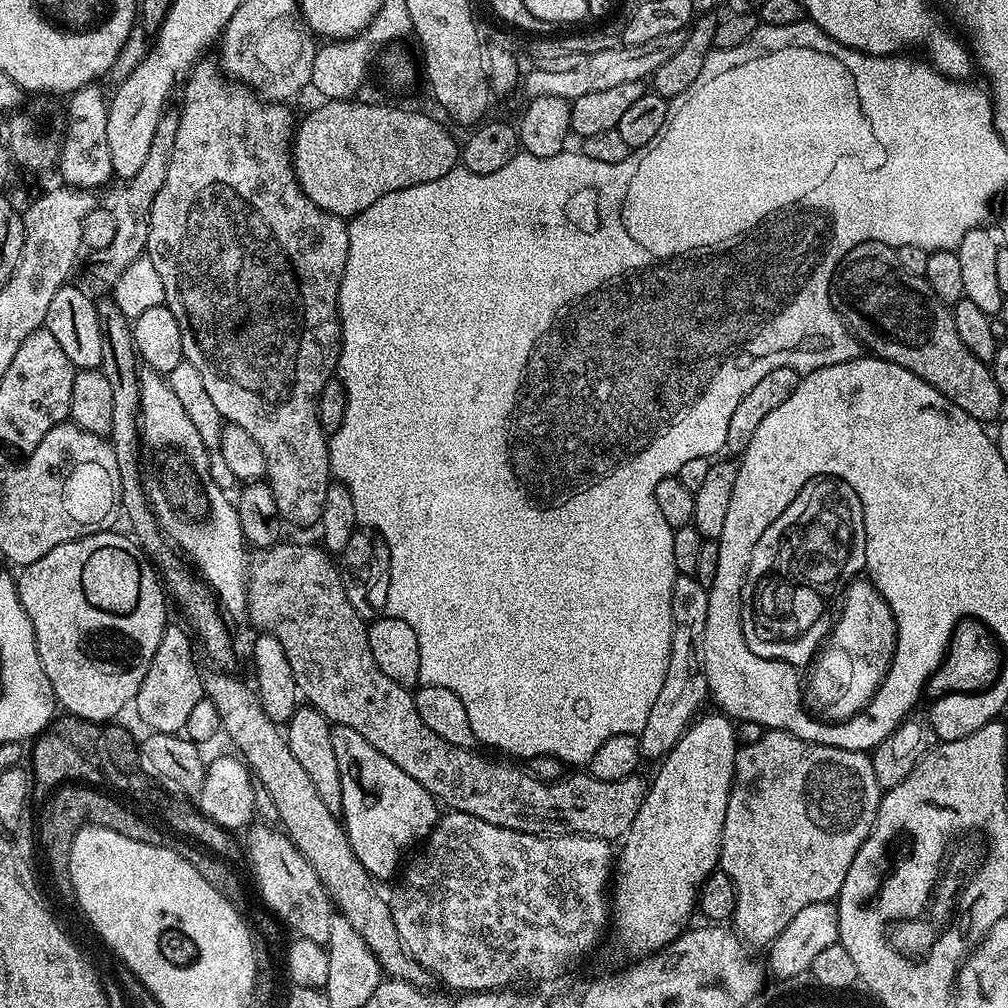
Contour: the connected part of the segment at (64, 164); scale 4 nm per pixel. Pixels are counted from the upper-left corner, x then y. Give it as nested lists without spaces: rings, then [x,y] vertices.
[[[97,83],[80,87],[69,95],[66,112],[66,126],[62,132],[58,173],[69,187],[98,190],[110,178],[113,179],[113,162],[107,145],[106,118],[108,117],[107,97]]]

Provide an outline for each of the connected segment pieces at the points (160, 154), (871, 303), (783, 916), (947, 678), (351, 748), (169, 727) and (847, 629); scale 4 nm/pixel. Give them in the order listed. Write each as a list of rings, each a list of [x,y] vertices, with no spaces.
[[[176,108],[165,109],[162,118],[158,120],[157,129],[154,130],[153,141],[150,144],[149,156],[138,170],[138,174],[129,179],[122,187],[111,209],[115,218],[114,242],[110,242],[108,248],[99,249],[95,253],[96,260],[102,267],[108,268],[109,277],[115,278],[130,266],[139,256],[145,255],[150,230],[150,210],[153,208],[154,198],[157,197],[163,183],[166,180],[166,173],[170,166],[170,157],[174,150],[174,139],[178,134],[180,125],[180,111]]]
[[[862,242],[854,250],[847,253],[837,265],[832,275],[830,295],[832,305],[839,312],[840,317],[853,332],[861,345],[866,346],[869,353],[875,354],[881,360],[889,360],[906,370],[910,370],[918,378],[922,378],[930,386],[934,386],[958,410],[966,410],[970,418],[981,422],[993,422],[1001,419],[1006,397],[1002,390],[998,390],[998,382],[994,382],[992,369],[987,363],[974,354],[958,338],[958,330],[954,326],[952,308],[940,300],[938,294],[928,285],[925,277],[910,274],[905,270],[902,262],[898,262],[896,249],[882,242]]]
[[[777,728],[765,731],[764,736],[758,738],[758,742],[750,742],[737,747],[736,765],[732,775],[732,789],[726,802],[726,822],[720,839],[718,868],[734,882],[736,909],[732,915],[731,923],[741,940],[749,945],[771,945],[776,936],[782,934],[782,930],[786,930],[786,926],[790,926],[790,918],[794,918],[794,914],[798,914],[798,910],[806,910],[806,906],[810,906],[812,903],[832,902],[839,897],[842,882],[846,882],[846,874],[850,870],[850,862],[854,862],[854,854],[858,854],[862,842],[866,842],[866,838],[874,826],[876,815],[880,809],[881,795],[882,789],[878,786],[878,778],[874,778],[872,758],[867,752],[842,750],[834,746],[822,746],[814,742],[806,742],[794,734],[783,732]]]
[[[961,618],[952,630],[948,649],[944,651],[944,659],[929,678],[928,685],[924,687],[924,696],[929,701],[934,701],[950,694],[983,692],[998,678],[1001,663],[1000,646],[988,625],[980,620]]]
[[[333,723],[330,742],[334,745],[334,758],[338,758],[338,774],[342,778],[342,810],[339,815],[342,817],[344,833],[348,836],[350,850],[354,852],[358,862],[368,871],[373,880],[383,882],[390,879],[392,875],[395,877],[405,859],[404,851],[411,844],[419,845],[427,840],[432,829],[436,827],[438,801],[418,781],[410,778],[410,774],[406,774],[402,766],[394,766],[394,762],[386,758],[386,754],[374,750],[374,746],[370,746],[370,742],[366,742],[366,738],[358,734],[358,730]]]
[[[172,622],[164,629],[162,642],[158,642],[158,650],[154,650],[154,658],[150,658],[150,670],[146,670],[146,678],[142,678],[134,709],[137,718],[152,732],[183,733],[186,718],[190,718],[194,705],[204,699],[204,677],[202,668],[196,665],[192,644],[189,631]]]
[[[856,580],[848,585],[841,606],[836,625],[813,659],[804,690],[808,710],[815,717],[829,722],[848,720],[872,700],[877,686],[888,672],[896,643],[896,622],[866,580]]]

